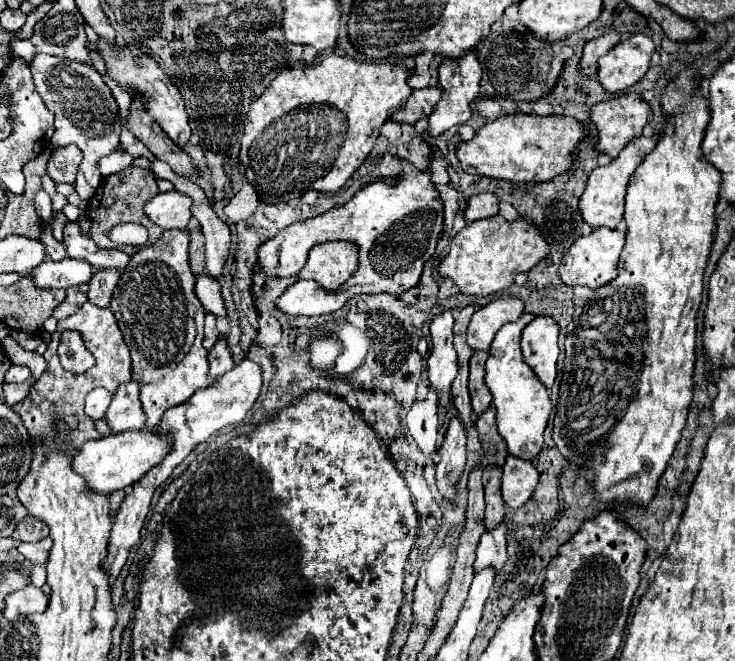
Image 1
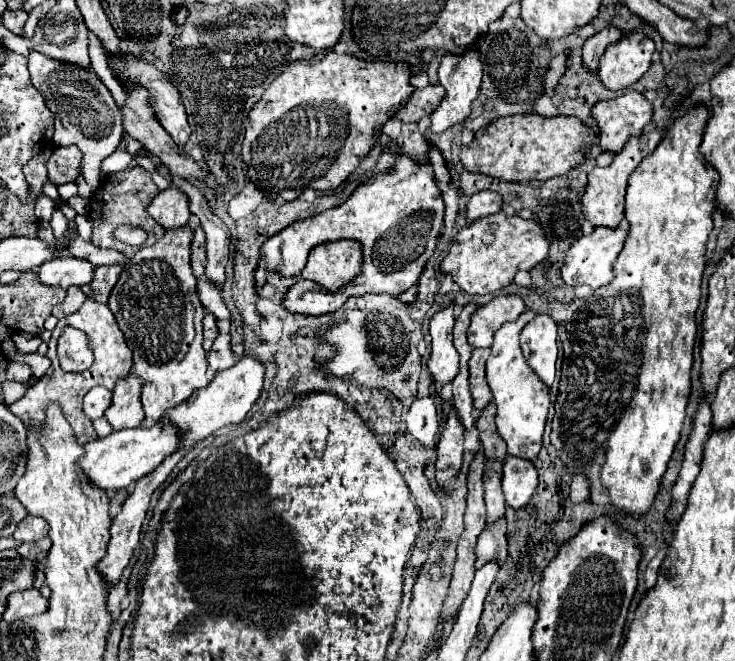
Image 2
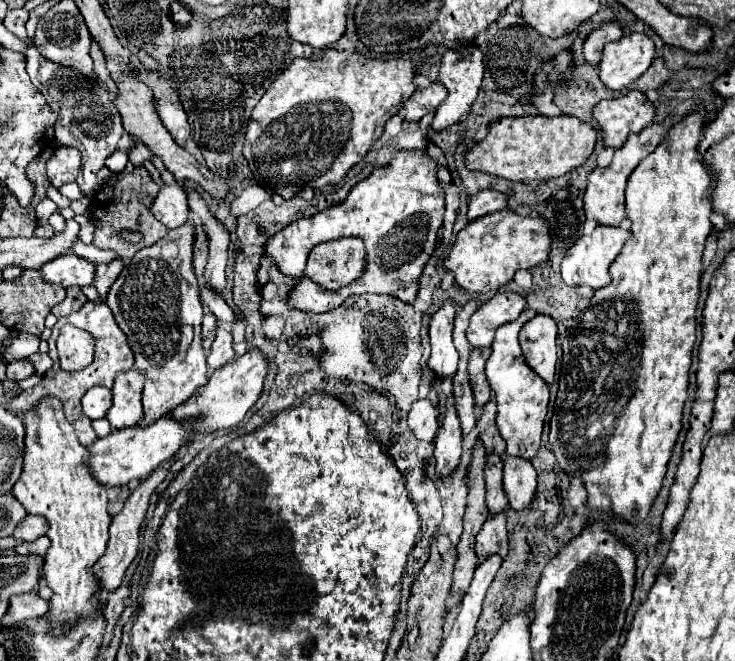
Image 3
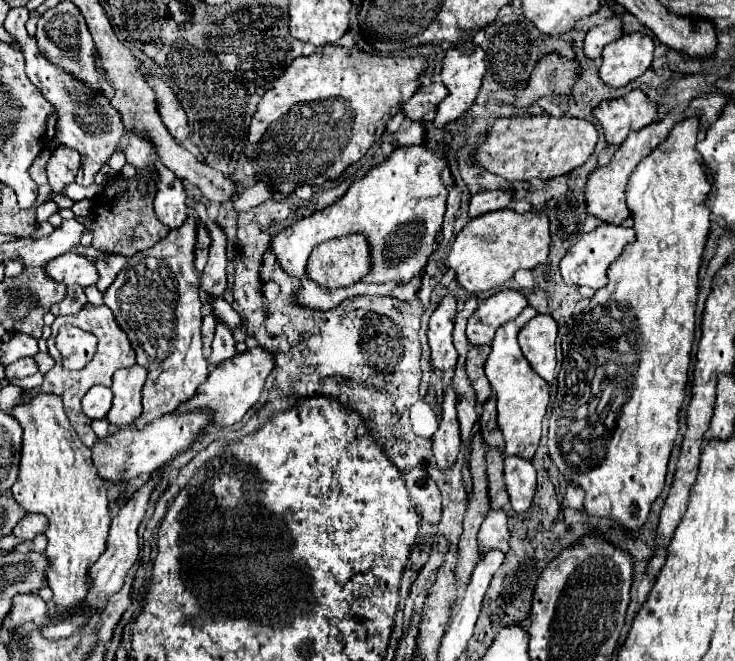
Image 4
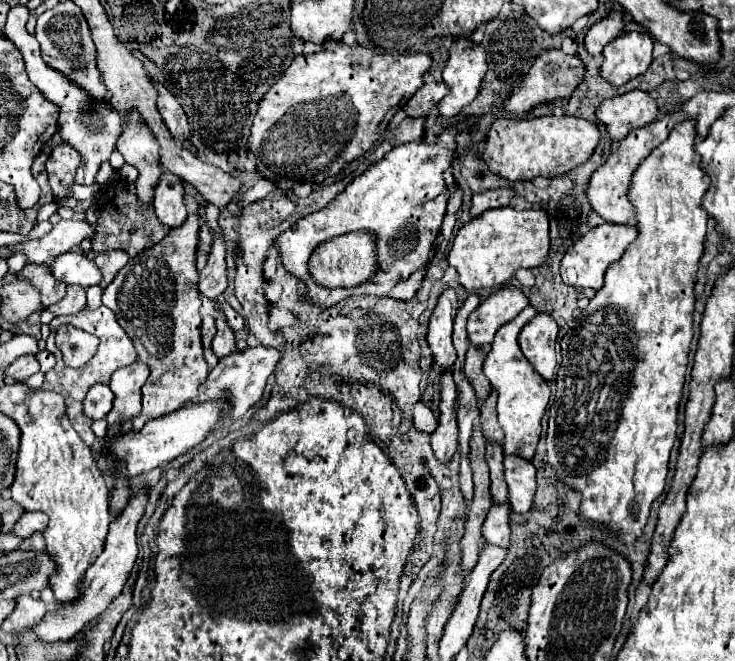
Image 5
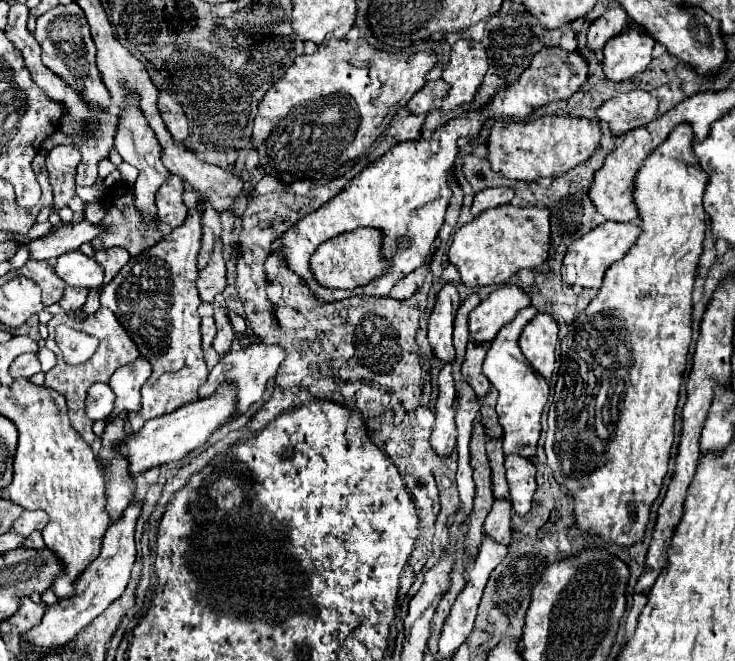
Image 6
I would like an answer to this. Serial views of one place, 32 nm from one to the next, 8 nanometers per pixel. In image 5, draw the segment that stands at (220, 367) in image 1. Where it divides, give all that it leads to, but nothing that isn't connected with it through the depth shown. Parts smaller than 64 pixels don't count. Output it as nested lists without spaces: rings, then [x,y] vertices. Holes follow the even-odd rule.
[[[216,310],[216,328],[218,328],[218,332],[212,340],[212,350],[218,358],[224,358],[224,356],[228,356],[228,352],[236,350],[236,338],[234,338],[234,332],[228,326],[222,310]]]

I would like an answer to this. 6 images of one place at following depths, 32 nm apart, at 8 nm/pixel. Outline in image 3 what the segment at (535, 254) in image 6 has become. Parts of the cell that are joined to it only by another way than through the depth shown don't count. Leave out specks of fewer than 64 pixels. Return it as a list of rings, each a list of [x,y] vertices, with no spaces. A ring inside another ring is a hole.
[[[500,210],[482,218],[476,218],[472,222],[468,222],[458,234],[456,240],[452,244],[452,250],[448,254],[448,258],[444,260],[444,268],[454,272],[454,280],[460,288],[464,288],[466,292],[490,292],[490,290],[498,290],[500,286],[504,286],[506,282],[510,282],[514,278],[514,272],[520,268],[534,268],[536,264],[544,262],[548,258],[550,252],[550,234],[548,234],[548,224],[544,218],[534,218],[534,216],[520,216],[512,210]]]

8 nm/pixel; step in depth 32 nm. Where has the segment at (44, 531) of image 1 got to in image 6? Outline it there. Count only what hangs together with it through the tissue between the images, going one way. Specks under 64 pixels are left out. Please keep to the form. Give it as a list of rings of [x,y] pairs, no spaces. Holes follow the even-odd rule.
[[[32,510],[32,512],[24,512],[16,522],[14,522],[14,532],[22,534],[22,536],[28,536],[30,532],[34,530],[42,530],[44,524],[48,522],[48,516],[42,512],[42,510]]]

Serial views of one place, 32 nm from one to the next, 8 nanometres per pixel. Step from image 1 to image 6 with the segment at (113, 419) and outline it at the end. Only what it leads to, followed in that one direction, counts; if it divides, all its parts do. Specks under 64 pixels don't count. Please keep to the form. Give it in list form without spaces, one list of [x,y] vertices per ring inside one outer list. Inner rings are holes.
[[[138,358],[128,366],[120,366],[110,380],[110,388],[116,394],[116,404],[110,416],[140,410],[140,388],[150,378],[152,366],[146,358]]]

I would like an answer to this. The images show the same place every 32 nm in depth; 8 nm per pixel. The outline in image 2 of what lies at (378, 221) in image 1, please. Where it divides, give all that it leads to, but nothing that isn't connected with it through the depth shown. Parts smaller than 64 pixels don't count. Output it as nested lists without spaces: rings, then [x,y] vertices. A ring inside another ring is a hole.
[[[398,154],[392,170],[374,174],[370,180],[362,182],[344,204],[324,210],[312,218],[298,220],[268,238],[260,256],[268,262],[270,270],[280,272],[282,276],[300,278],[300,272],[306,266],[306,258],[316,244],[350,236],[360,240],[364,246],[362,274],[356,276],[356,280],[352,280],[346,288],[336,292],[316,288],[316,310],[300,310],[302,314],[312,316],[328,314],[338,310],[350,296],[362,296],[366,292],[386,292],[398,296],[416,284],[428,258],[434,254],[442,230],[442,218],[444,200],[436,186],[432,164],[428,160],[420,164],[412,156]]]

